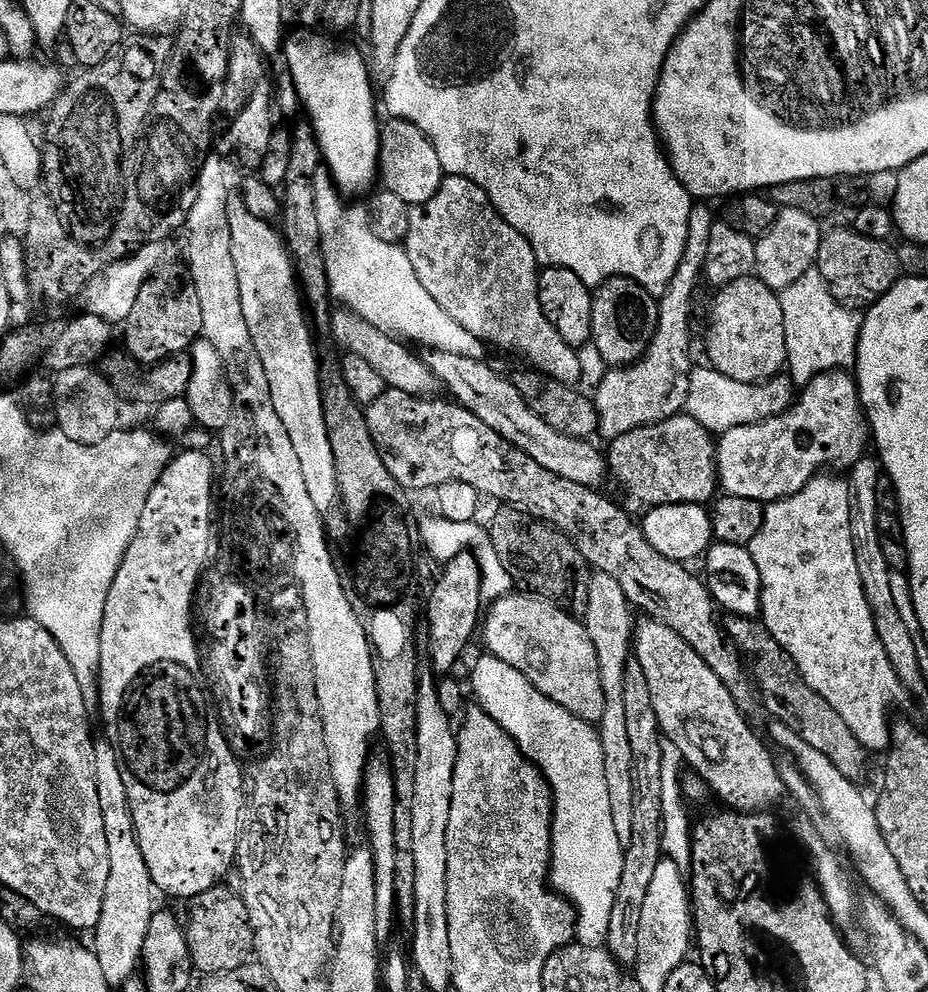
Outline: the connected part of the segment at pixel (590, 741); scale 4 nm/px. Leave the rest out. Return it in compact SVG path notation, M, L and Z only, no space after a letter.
M487 654L481 655L482 658L472 668L472 692L476 695L475 703L483 712L492 718L494 722L498 722L498 726L502 726L502 730L506 730L506 734L510 734L510 738L516 743L520 753L536 765L540 772L548 780L548 785L552 788L552 858L550 861L550 884L555 891L559 892L573 908L576 909L576 934L575 939L581 944L590 944L600 946L608 939L608 926L610 924L610 910L614 908L614 898L618 890L618 882L621 878L622 862L624 861L625 847L620 844L617 831L614 830L612 814L610 814L609 793L606 788L606 777L603 770L603 752L602 742L600 741L600 733L589 721L580 720L574 714L570 714L570 710L566 710L562 706L558 706L558 702L554 702L550 698L546 698L546 694L542 694L532 685L532 683L522 674L518 674L518 670L514 670L514 666L506 666L506 662L502 662L496 656Z

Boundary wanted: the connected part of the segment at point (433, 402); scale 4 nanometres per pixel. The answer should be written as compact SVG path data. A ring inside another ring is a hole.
M388 388L373 404L367 405L366 417L370 438L376 443L376 449L382 462L386 464L386 470L403 488L415 494L424 492L427 488L441 488L451 480L466 482L466 486L474 486L474 490L478 490L481 497L488 499L489 496L492 500L501 500L501 505L516 508L528 516L533 516L535 520L549 524L578 549L589 566L595 571L610 574L610 578L614 578L614 582L622 586L633 609L640 611L641 608L645 617L670 626L670 630L674 630L678 638L686 641L703 658L706 666L710 666L710 670L714 670L714 674L722 678L740 712L752 714L756 704L758 708L757 685L750 679L743 663L726 643L721 621L716 621L718 605L701 577L699 580L694 573L687 572L684 569L687 567L681 561L658 554L658 550L654 550L654 546L650 546L650 542L644 536L643 527L637 521L635 524L614 501L607 500L602 494L603 491L578 486L578 482L570 482L567 478L558 478L558 474L550 474L550 470L538 466L534 458L530 458L513 444L506 443L501 436L494 434L494 430L490 430L486 422L470 414L470 410L460 407L451 399L440 399L404 394L402 390Z

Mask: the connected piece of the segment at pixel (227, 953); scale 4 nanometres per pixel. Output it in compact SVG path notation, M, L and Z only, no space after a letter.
M217 886L187 901L188 920L183 921L186 942L190 950L192 967L204 976L226 974L238 966L246 966L254 956L256 943L250 914L239 891L231 892L225 886Z

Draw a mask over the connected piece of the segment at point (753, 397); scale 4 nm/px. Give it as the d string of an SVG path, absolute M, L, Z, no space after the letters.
M696 366L692 369L686 405L687 415L695 418L699 424L705 426L757 424L763 420L769 420L771 416L782 414L792 405L794 385L791 375L781 374L769 380L763 380L761 384L747 384L734 382L734 378L726 378L726 374L716 371L711 366L703 367Z

